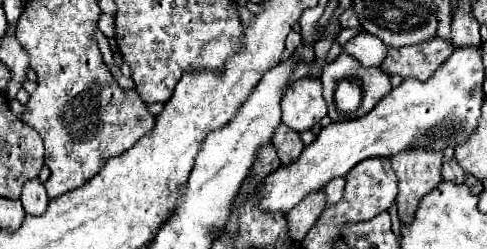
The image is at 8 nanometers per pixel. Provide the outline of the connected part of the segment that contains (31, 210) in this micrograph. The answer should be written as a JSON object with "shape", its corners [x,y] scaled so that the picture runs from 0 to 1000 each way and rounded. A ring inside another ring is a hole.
{"shape":[[[60,723],[47,755],[43,811],[47,811],[47,835],[55,859],[84,867],[84,851],[92,851],[97,819],[101,819],[101,787],[92,771],[92,747],[80,723]]]}

